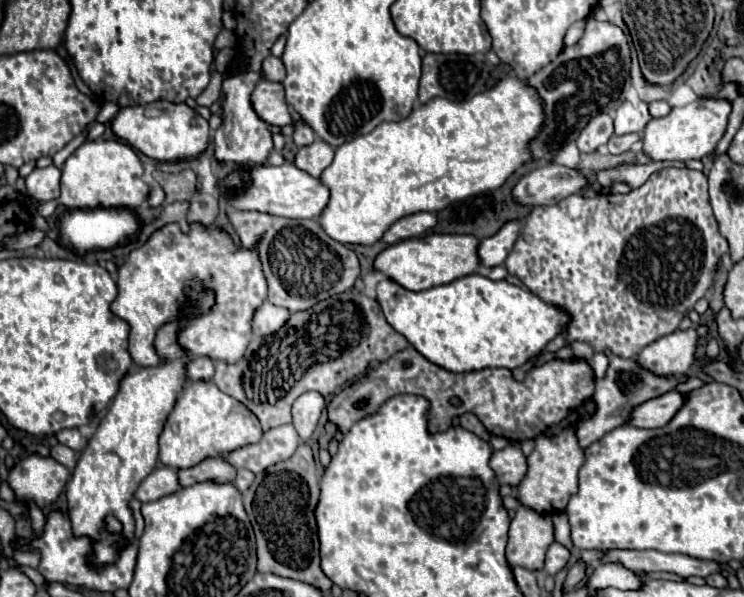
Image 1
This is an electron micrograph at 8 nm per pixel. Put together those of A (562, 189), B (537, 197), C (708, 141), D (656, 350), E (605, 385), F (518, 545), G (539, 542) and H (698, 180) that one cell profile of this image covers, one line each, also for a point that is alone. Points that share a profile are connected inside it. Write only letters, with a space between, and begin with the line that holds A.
A B
C
D
E
F G
H

